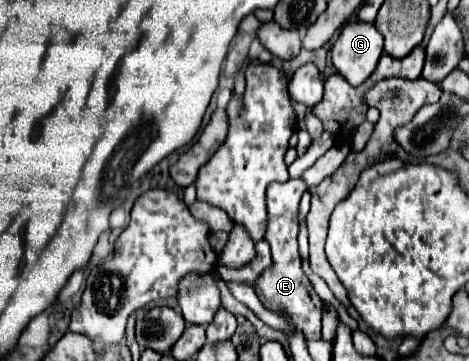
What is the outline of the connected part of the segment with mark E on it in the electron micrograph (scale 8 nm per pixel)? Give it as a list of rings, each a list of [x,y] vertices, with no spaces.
[[[289,179],[287,183],[273,183],[267,189],[267,213],[269,225],[265,239],[271,245],[273,267],[267,269],[257,281],[257,295],[263,305],[271,311],[283,309],[291,321],[305,333],[307,339],[321,339],[321,315],[323,301],[315,293],[311,281],[301,269],[301,255],[297,247],[297,231],[299,231],[299,201],[305,191],[305,183],[301,179]]]

